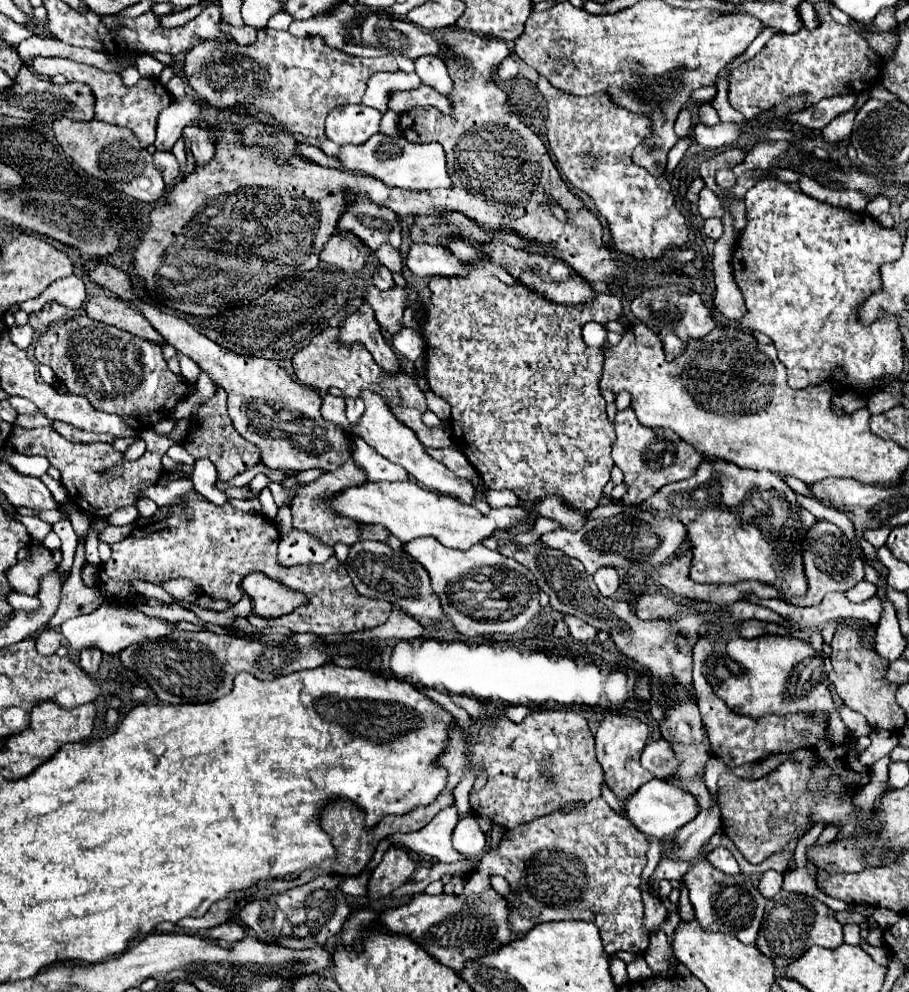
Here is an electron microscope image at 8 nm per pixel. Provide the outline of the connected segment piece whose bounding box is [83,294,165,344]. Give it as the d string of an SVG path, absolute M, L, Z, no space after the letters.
M95 294L85 302L83 310L93 320L117 326L121 330L127 330L135 336L145 338L145 340L153 340L157 344L165 342L161 338L161 334L141 314L137 314L129 304L125 304L123 300L107 298L105 294Z

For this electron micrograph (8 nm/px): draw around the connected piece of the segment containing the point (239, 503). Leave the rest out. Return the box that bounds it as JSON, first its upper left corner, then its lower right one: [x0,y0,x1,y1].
[229,498,263,514]

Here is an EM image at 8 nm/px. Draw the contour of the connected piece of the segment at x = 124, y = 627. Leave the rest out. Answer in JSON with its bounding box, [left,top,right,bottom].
[61,600,171,654]

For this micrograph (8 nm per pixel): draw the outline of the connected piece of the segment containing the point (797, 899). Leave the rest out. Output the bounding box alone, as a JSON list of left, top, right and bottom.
[757,892,843,968]

